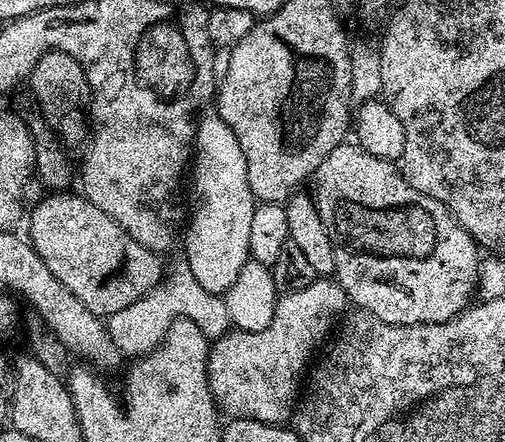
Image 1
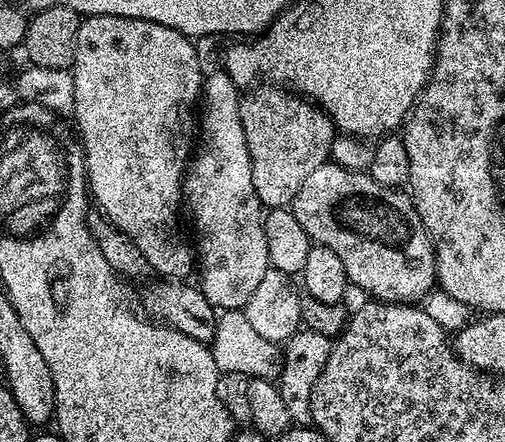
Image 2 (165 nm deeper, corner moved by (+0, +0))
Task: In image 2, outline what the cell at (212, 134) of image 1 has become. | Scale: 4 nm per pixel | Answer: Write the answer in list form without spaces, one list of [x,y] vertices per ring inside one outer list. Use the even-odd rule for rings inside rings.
[[[217,70],[203,77],[202,80],[202,112],[204,108],[204,117],[198,120],[198,147],[195,149],[194,155],[191,157],[190,163],[187,165],[184,173],[184,190],[182,193],[183,203],[186,208],[192,211],[192,220],[196,223],[196,240],[198,245],[198,276],[200,272],[200,280],[198,279],[198,287],[202,294],[206,294],[206,298],[212,303],[212,307],[217,310],[240,310],[243,309],[247,300],[250,298],[254,290],[258,287],[258,282],[262,280],[262,276],[269,270],[268,251],[266,250],[266,234],[264,233],[264,212],[258,194],[254,190],[254,178],[252,177],[252,163],[250,162],[250,150],[246,146],[246,134],[242,130],[242,114],[240,113],[240,98],[242,92],[237,88],[236,84],[228,76],[227,72]]]

